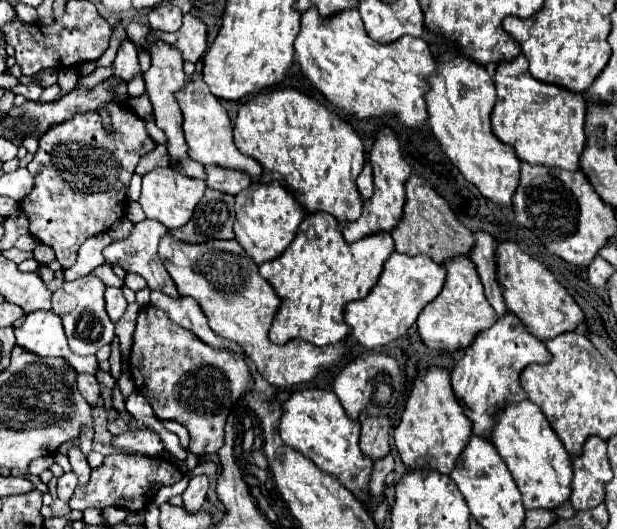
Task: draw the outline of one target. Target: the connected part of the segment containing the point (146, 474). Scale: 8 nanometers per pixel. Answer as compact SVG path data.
M113 452L103 458L103 464L95 470L91 470L89 484L85 488L77 486L71 500L69 508L71 510L85 510L85 508L107 508L107 506L117 506L125 508L131 512L141 512L147 508L147 504L153 498L153 490L161 486L175 484L181 480L181 470L173 466L171 460L167 458L149 458L141 454L123 454L123 452Z

